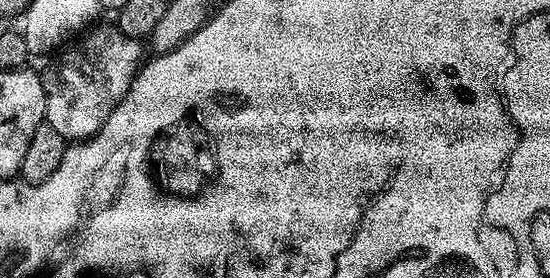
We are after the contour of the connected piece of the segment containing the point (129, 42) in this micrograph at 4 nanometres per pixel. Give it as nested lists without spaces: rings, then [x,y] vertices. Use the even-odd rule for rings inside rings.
[[[115,25],[98,27],[88,30],[75,41],[80,43],[72,42],[58,56],[60,59],[48,69],[47,75],[42,76],[43,88],[47,94],[45,121],[68,141],[90,139],[99,132],[109,113],[113,113],[113,109],[122,104],[131,84],[136,82],[144,58],[143,47],[139,44],[142,42],[138,38],[121,33]]]

